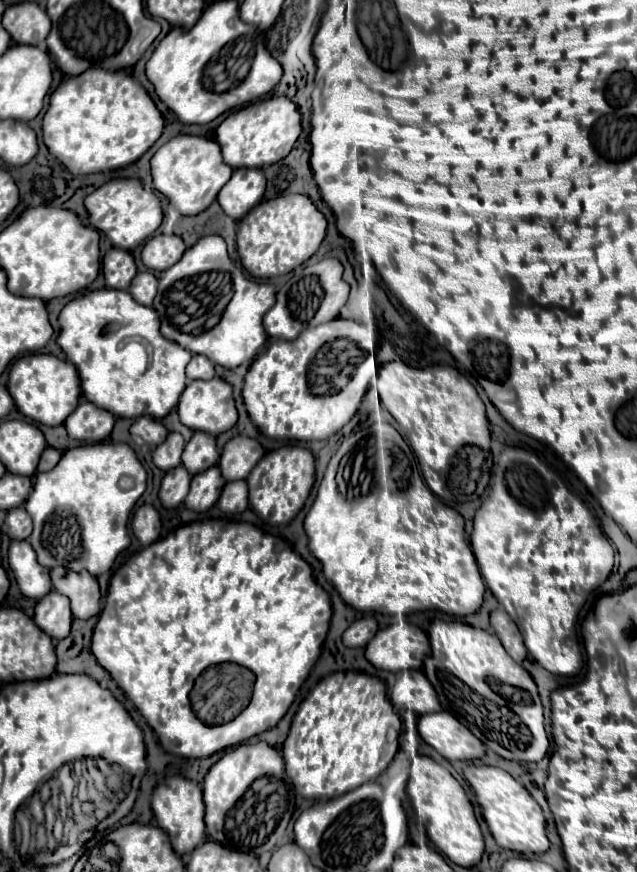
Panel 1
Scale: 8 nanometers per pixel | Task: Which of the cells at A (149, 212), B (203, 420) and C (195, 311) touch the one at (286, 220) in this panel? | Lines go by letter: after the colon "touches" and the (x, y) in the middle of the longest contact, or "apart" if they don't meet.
A: apart
B: apart
C: touches (248, 273)

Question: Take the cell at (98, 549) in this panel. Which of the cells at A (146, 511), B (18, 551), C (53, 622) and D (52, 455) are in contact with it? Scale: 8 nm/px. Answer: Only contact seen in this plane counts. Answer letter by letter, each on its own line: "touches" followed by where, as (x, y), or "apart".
A: touches (129, 523)
B: touches (36, 556)
C: apart
D: touches (52, 467)

